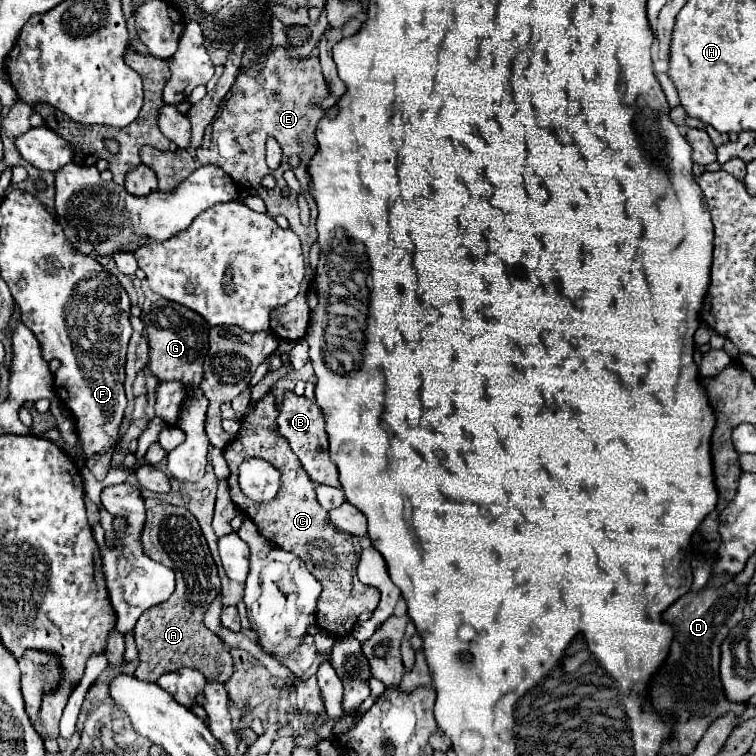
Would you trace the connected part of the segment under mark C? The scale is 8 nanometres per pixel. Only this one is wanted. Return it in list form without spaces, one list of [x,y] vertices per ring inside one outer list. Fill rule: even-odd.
[[[270,392],[256,404],[250,404],[240,420],[242,428],[238,436],[224,448],[224,458],[230,468],[228,478],[230,496],[232,502],[256,524],[260,536],[304,560],[308,572],[314,574],[316,580],[322,584],[322,594],[316,604],[316,624],[334,636],[346,636],[352,632],[358,614],[366,610],[368,612],[376,610],[380,602],[380,592],[376,588],[356,588],[354,578],[356,578],[356,564],[360,560],[360,542],[356,536],[338,530],[330,522],[328,512],[318,504],[314,482],[302,468],[296,454],[290,450],[288,440],[278,434],[274,406],[276,398]],[[248,458],[262,458],[280,472],[280,490],[274,500],[254,502],[242,494],[236,474],[238,466]]]

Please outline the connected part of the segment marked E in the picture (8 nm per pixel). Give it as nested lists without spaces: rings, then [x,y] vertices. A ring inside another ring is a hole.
[[[270,48],[264,56],[250,62],[248,68],[242,66],[242,70],[236,76],[236,84],[232,84],[230,92],[224,96],[222,104],[216,110],[214,122],[206,128],[202,144],[196,148],[196,160],[206,164],[220,166],[236,184],[240,192],[240,200],[246,196],[260,196],[268,206],[268,216],[286,216],[290,230],[294,230],[302,240],[304,254],[310,252],[312,244],[317,241],[318,232],[316,221],[318,210],[316,204],[306,188],[308,184],[308,158],[316,154],[316,124],[324,116],[324,110],[318,106],[312,106],[314,102],[320,102],[328,96],[328,86],[322,78],[320,60],[316,56],[294,60],[290,58],[286,48]],[[268,138],[274,138],[282,148],[282,164],[278,170],[270,170],[264,160],[264,144]],[[292,154],[300,156],[298,167],[288,166],[288,158]],[[291,169],[302,184],[302,194],[306,196],[306,202],[310,206],[310,224],[304,226],[300,222],[300,208],[298,208],[298,194],[290,194],[288,198],[282,198],[280,190],[286,188],[286,180],[282,178],[284,170]],[[272,174],[276,178],[276,188],[264,190],[260,186],[260,180]]]

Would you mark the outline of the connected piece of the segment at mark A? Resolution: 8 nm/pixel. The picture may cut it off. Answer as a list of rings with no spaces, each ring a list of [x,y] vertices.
[[[148,498],[146,510],[148,518],[142,532],[144,552],[148,552],[152,560],[174,570],[176,590],[164,604],[144,612],[136,624],[134,638],[140,652],[136,678],[142,682],[156,682],[160,674],[188,666],[200,670],[210,682],[226,682],[232,676],[232,656],[224,648],[224,642],[202,622],[208,604],[222,588],[198,520],[184,506],[174,506],[160,498]]]

